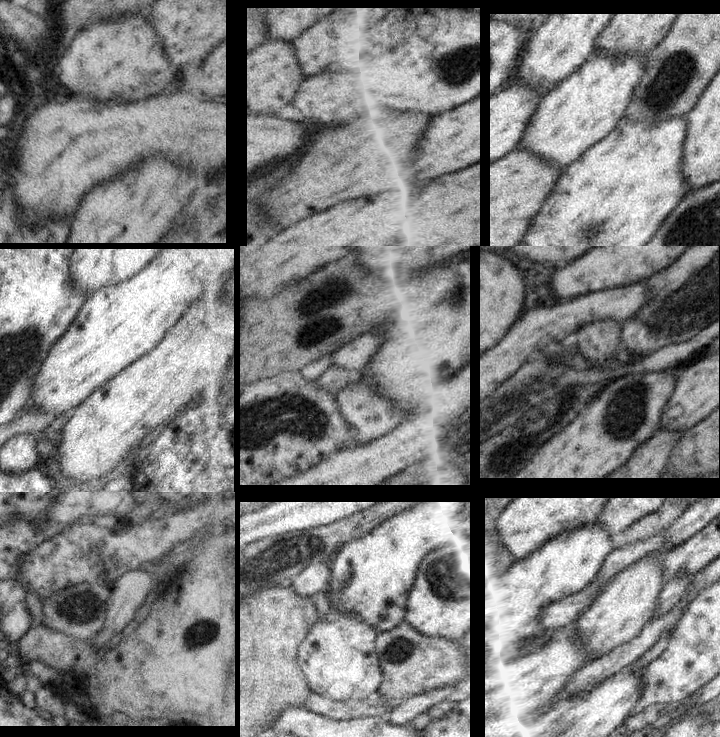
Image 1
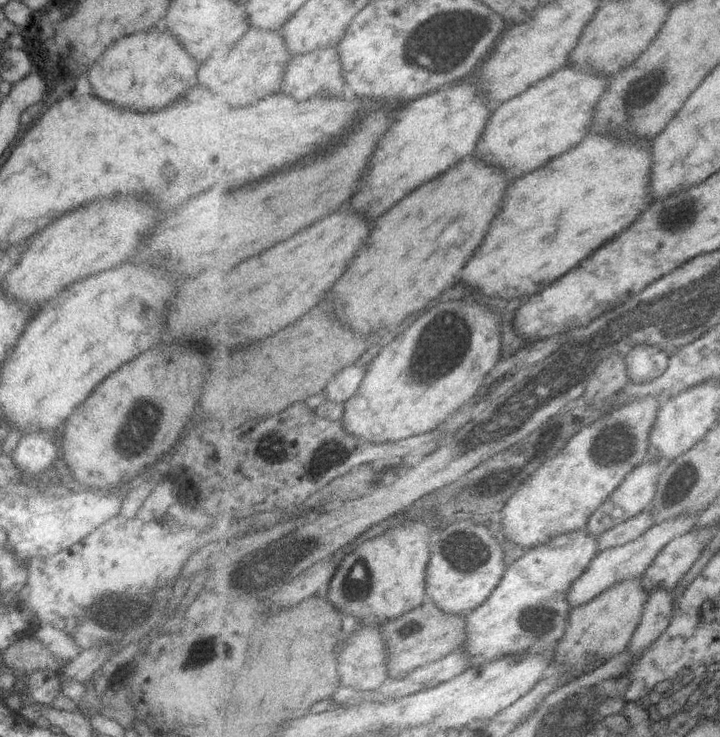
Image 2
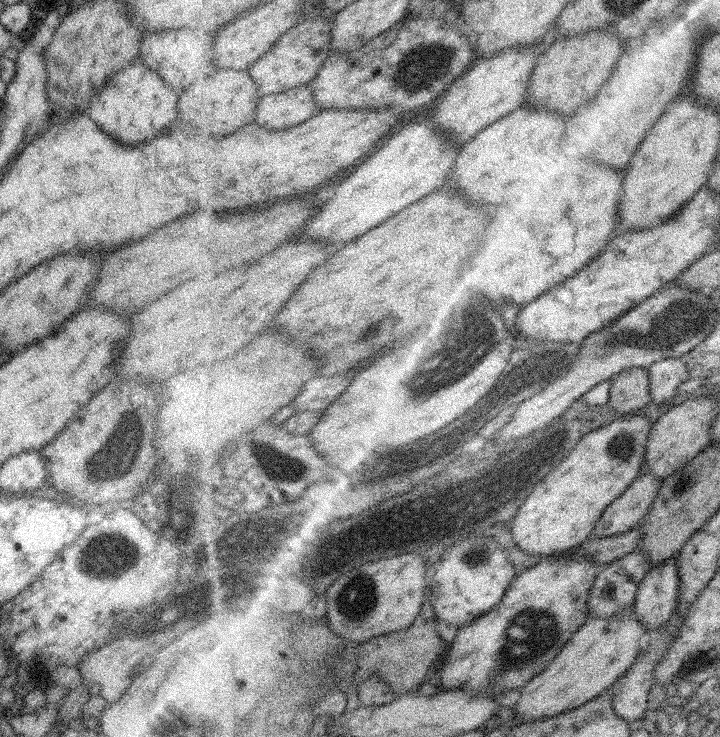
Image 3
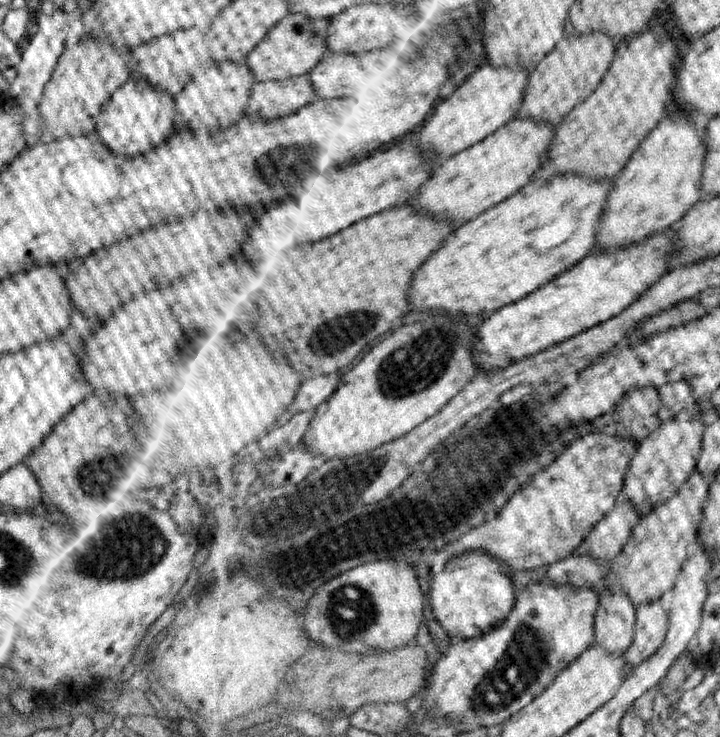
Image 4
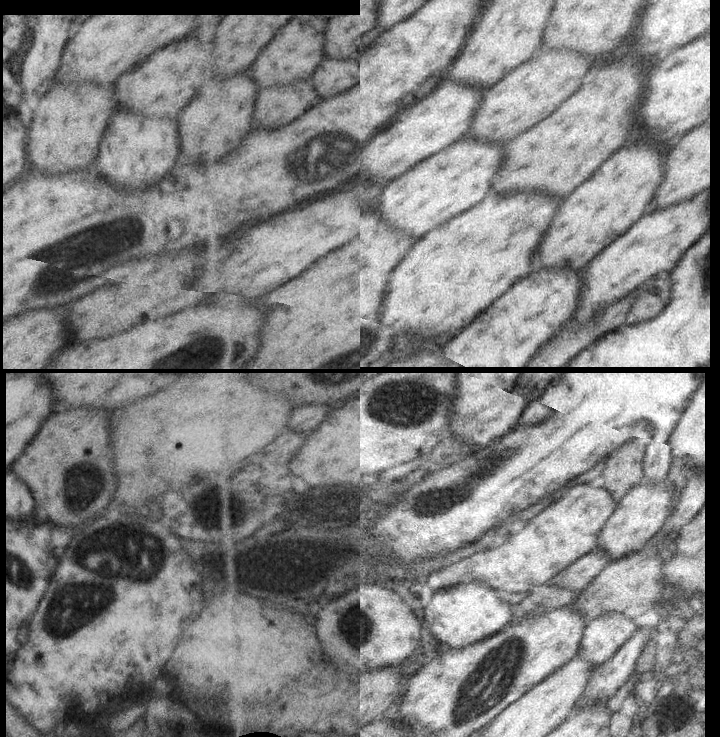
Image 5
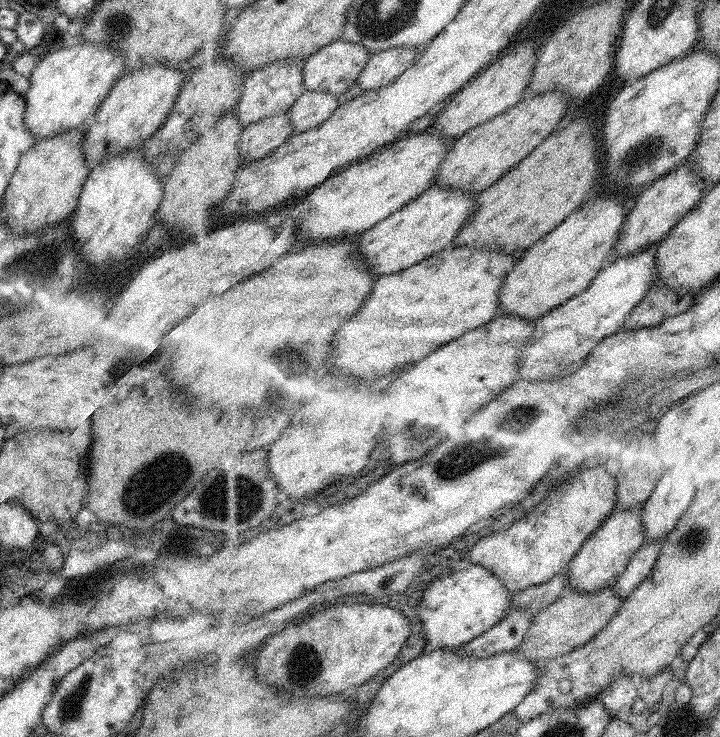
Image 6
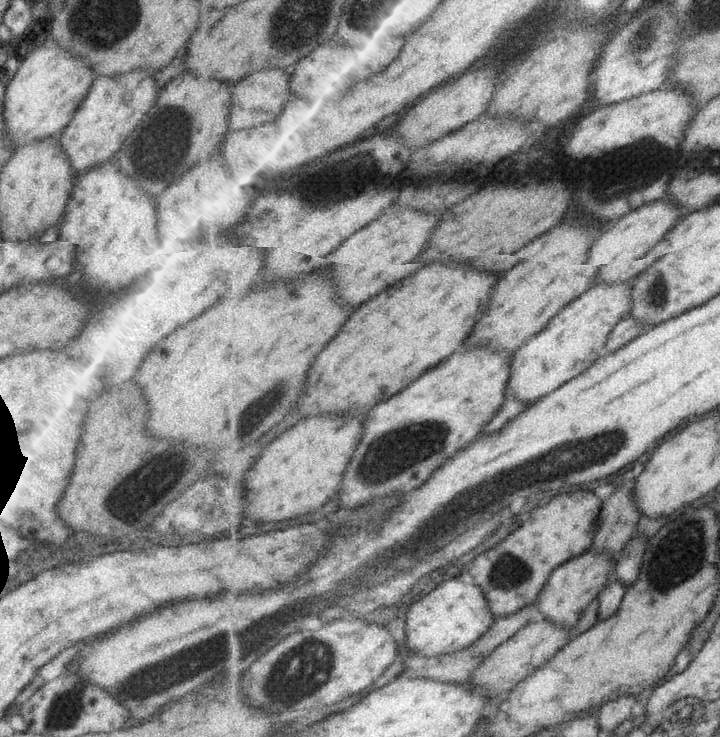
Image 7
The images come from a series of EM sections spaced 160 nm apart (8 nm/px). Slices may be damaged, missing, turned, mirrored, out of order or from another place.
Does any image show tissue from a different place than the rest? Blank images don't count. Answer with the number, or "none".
none

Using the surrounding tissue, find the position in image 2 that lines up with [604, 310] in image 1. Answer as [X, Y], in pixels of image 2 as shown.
[603, 319]

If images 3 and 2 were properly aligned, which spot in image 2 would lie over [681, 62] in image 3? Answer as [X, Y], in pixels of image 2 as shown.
[701, 58]

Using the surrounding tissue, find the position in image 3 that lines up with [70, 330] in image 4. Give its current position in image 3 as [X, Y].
[74, 345]

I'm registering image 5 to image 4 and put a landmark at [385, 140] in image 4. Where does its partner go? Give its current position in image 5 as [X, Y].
[364, 134]

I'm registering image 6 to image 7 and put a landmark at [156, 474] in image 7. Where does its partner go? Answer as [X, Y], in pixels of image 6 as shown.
[158, 471]

